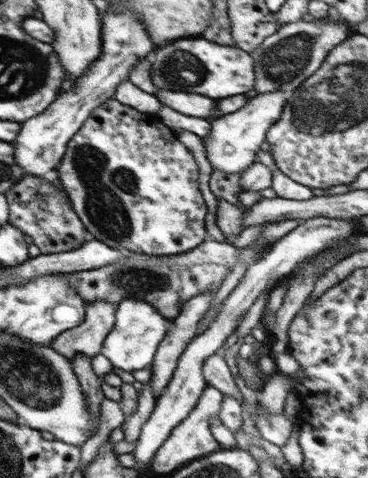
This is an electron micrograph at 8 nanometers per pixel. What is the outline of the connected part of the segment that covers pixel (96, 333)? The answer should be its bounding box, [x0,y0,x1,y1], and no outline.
[49,301,117,361]

